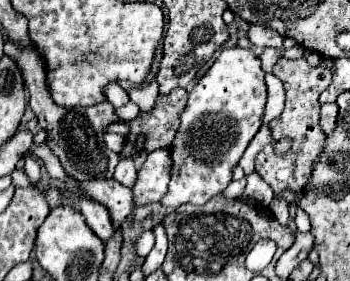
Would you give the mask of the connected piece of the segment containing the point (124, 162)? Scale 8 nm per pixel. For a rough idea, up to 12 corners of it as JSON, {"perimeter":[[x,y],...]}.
{"perimeter":[[132,157],[120,159],[114,179],[126,187],[136,183]]}

